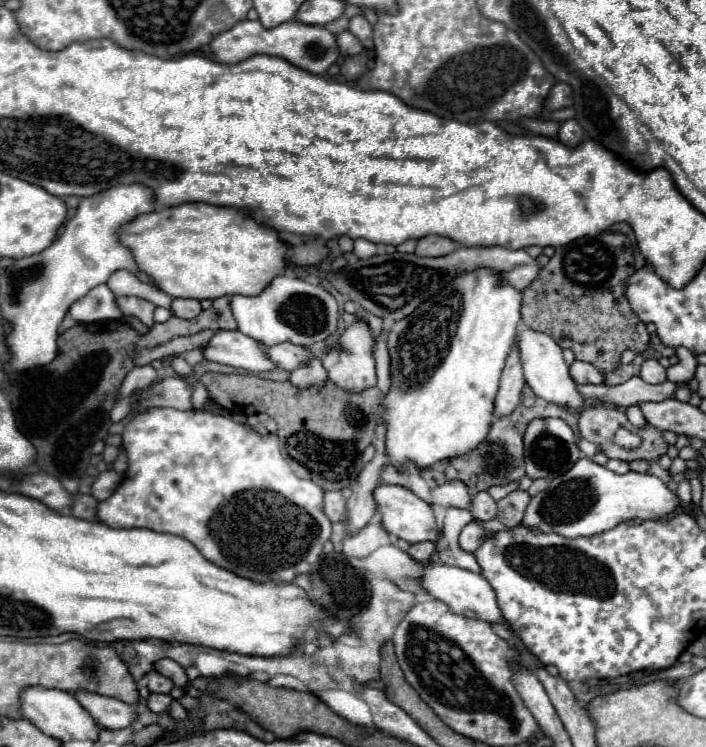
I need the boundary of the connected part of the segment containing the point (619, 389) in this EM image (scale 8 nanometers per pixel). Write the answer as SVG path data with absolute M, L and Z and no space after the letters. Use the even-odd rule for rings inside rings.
M639 376L623 382L621 386L579 386L579 392L589 402L605 402L611 406L633 406L641 402L661 402L673 398L677 390L675 382L661 382L661 384L647 384Z

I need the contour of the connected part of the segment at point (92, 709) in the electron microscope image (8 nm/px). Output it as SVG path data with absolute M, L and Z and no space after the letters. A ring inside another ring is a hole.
M75 692L75 698L81 702L81 706L103 726L109 730L121 730L137 722L137 712L133 706L109 698L109 696L99 696L91 692Z

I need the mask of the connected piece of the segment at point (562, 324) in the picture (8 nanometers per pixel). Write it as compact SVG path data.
M601 232L593 238L579 238L567 246L555 250L553 258L539 272L539 278L523 290L523 322L537 330L549 334L561 348L573 350L575 358L583 362L591 362L601 374L615 372L619 368L621 354L631 348L635 352L643 352L649 344L649 332L645 322L631 310L625 298L627 278L635 272L633 246L625 234L617 232Z

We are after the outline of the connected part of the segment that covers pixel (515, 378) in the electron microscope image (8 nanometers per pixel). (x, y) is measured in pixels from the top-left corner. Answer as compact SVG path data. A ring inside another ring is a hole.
M517 344L511 348L511 354L507 356L505 362L505 370L501 376L501 384L499 384L499 392L495 398L495 414L503 416L503 414L511 414L511 410L519 404L521 400L521 390L523 390L525 378L523 378L523 366L521 366L521 358L519 358L519 348Z

